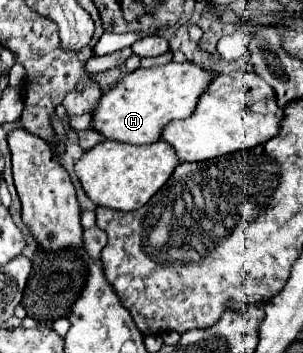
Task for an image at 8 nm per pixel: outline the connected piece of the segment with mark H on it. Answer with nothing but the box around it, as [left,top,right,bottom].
[91,62,211,144]

